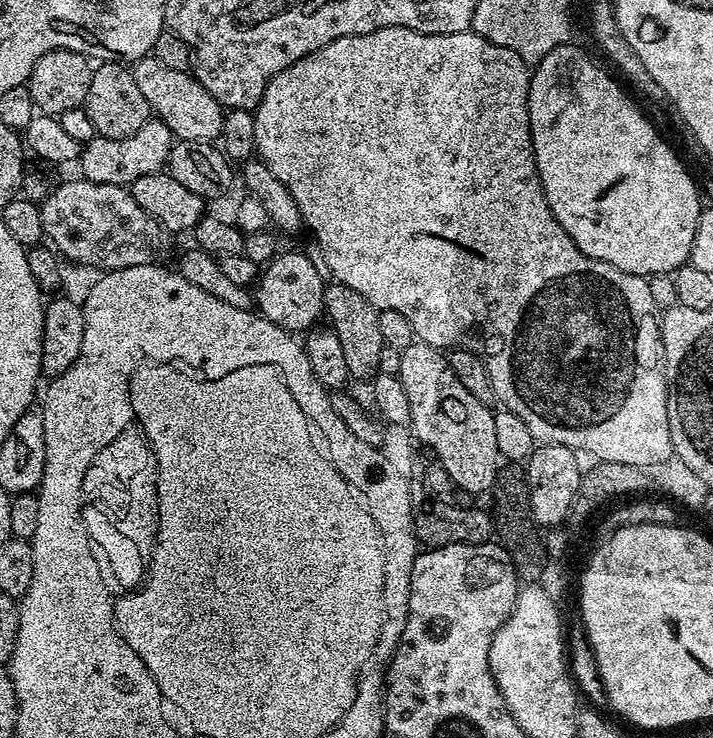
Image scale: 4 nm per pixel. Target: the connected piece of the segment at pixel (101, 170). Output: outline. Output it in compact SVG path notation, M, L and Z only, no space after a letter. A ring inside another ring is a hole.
M150 118L139 130L126 138L111 140L97 136L90 143L83 145L78 161L79 170L86 180L96 183L114 183L130 186L146 174L161 171L167 165L168 155L172 149L174 137L172 131L159 118Z

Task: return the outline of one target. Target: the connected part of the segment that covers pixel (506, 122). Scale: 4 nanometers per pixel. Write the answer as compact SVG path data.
M379 28L370 34L338 38L334 42L330 42L330 46L322 46L322 50L314 50L314 54L294 62L286 70L279 72L268 83L260 99L260 104L254 109L255 155L273 172L279 182L284 183L289 188L294 202L301 210L303 225L308 230L309 228L312 230L313 234L316 235L317 242L320 243L321 250L324 251L324 260L328 263L329 269L327 268L327 271L330 276L330 271L332 271L331 279L337 284L350 286L350 290L358 290L358 294L362 294L362 298L366 298L366 302L373 304L377 310L382 308L398 310L398 314L404 315L406 322L410 322L419 343L428 344L431 348L441 350L464 348L467 352L478 354L486 366L486 374L490 374L490 382L496 391L497 401L507 411L518 414L518 418L522 418L522 422L526 422L526 426L530 426L530 434L533 438L544 444L561 444L580 454L589 452L590 455L597 456L595 459L600 462L622 462L638 467L663 462L673 455L673 450L670 426L668 425L668 383L666 382L664 343L660 337L661 317L654 306L654 297L650 294L650 286L645 277L626 274L606 262L598 262L594 258L582 254L582 250L578 250L578 246L572 241L570 234L566 234L566 230L562 230L558 218L554 218L554 214L544 197L544 187L536 169L536 159L532 149L530 118L528 117L529 79L530 68L522 57L516 54L514 50L507 49L506 46L495 45L494 42L488 41L473 30L459 32L458 34L422 34L409 28Z

